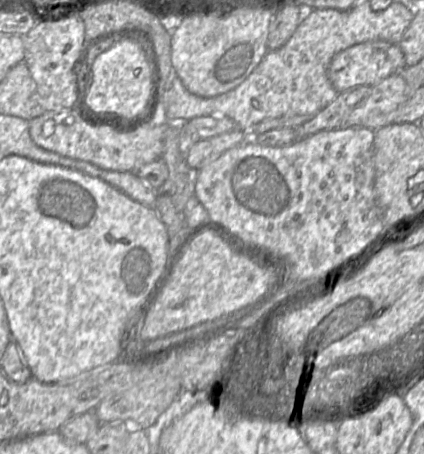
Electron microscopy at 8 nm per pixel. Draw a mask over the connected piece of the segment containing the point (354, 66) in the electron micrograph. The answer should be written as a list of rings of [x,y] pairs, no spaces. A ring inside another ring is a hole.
[[[367,41],[337,53],[328,69],[328,77],[338,93],[355,86],[373,87],[390,75],[401,72],[406,66],[404,54],[399,44],[386,41]]]

